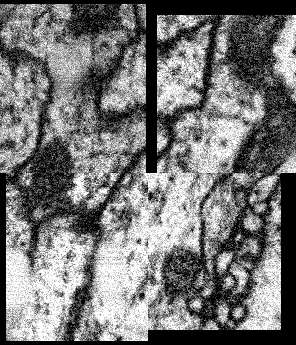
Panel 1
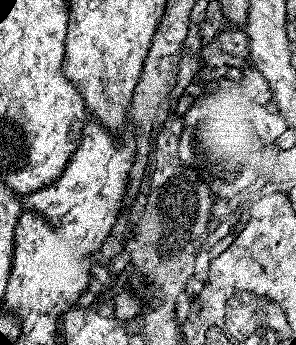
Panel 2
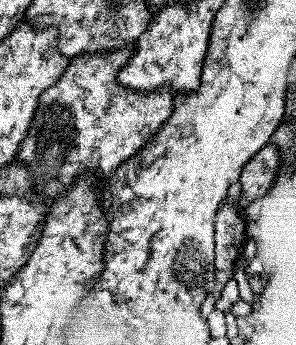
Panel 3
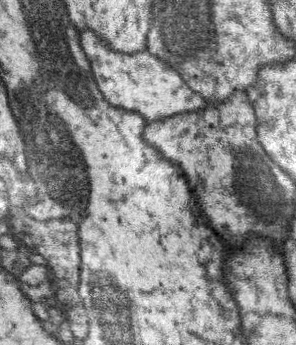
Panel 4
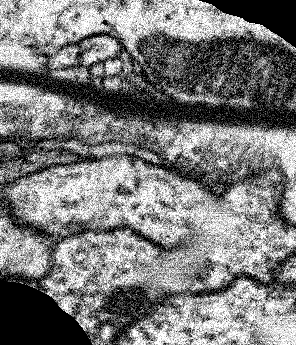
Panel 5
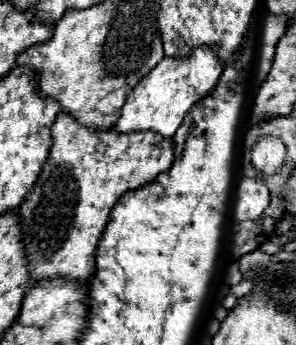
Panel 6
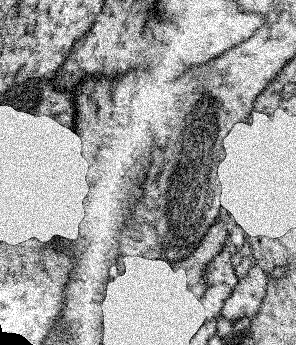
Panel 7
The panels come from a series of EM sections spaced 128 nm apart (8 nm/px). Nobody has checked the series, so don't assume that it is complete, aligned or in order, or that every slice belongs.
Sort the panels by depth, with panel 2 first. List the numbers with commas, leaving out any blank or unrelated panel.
2, 7, 5, 3, 1, 4, 6

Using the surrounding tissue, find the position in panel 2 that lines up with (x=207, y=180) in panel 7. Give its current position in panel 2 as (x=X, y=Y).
(x=192, y=219)

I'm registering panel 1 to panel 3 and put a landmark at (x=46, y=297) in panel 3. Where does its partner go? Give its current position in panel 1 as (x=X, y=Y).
(x=56, y=300)

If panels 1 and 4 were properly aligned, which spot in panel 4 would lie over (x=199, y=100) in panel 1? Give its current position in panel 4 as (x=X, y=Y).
(x=106, y=98)

